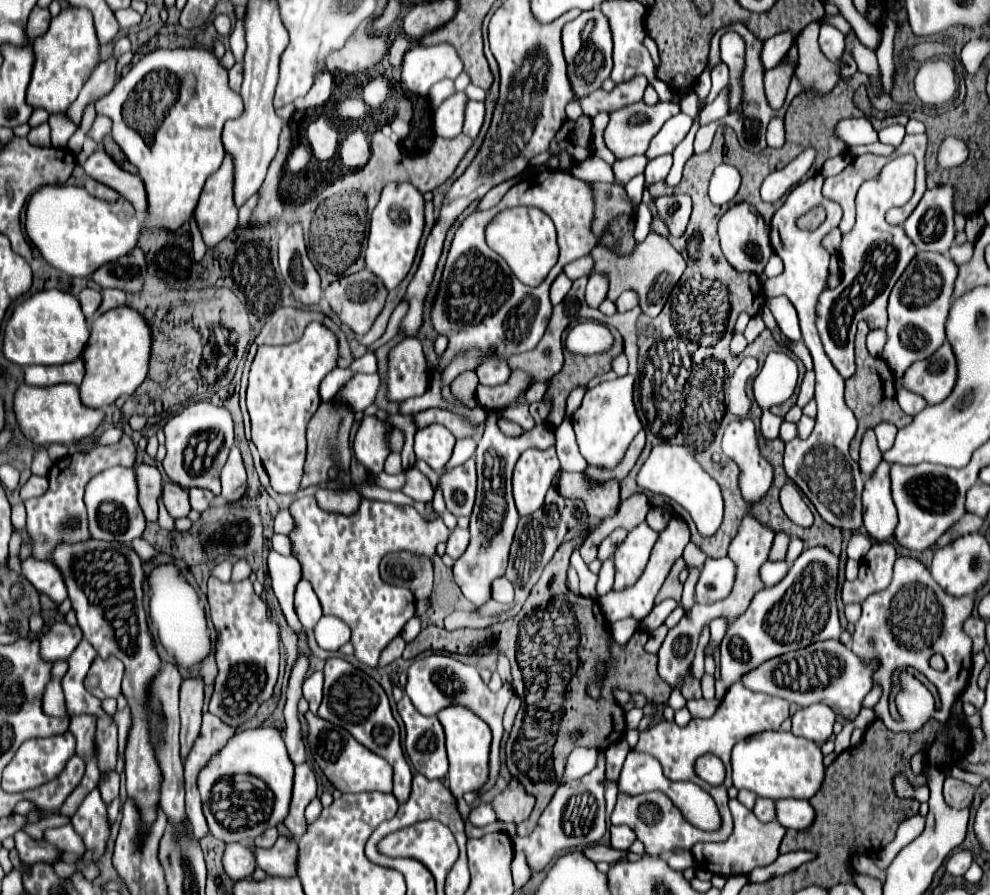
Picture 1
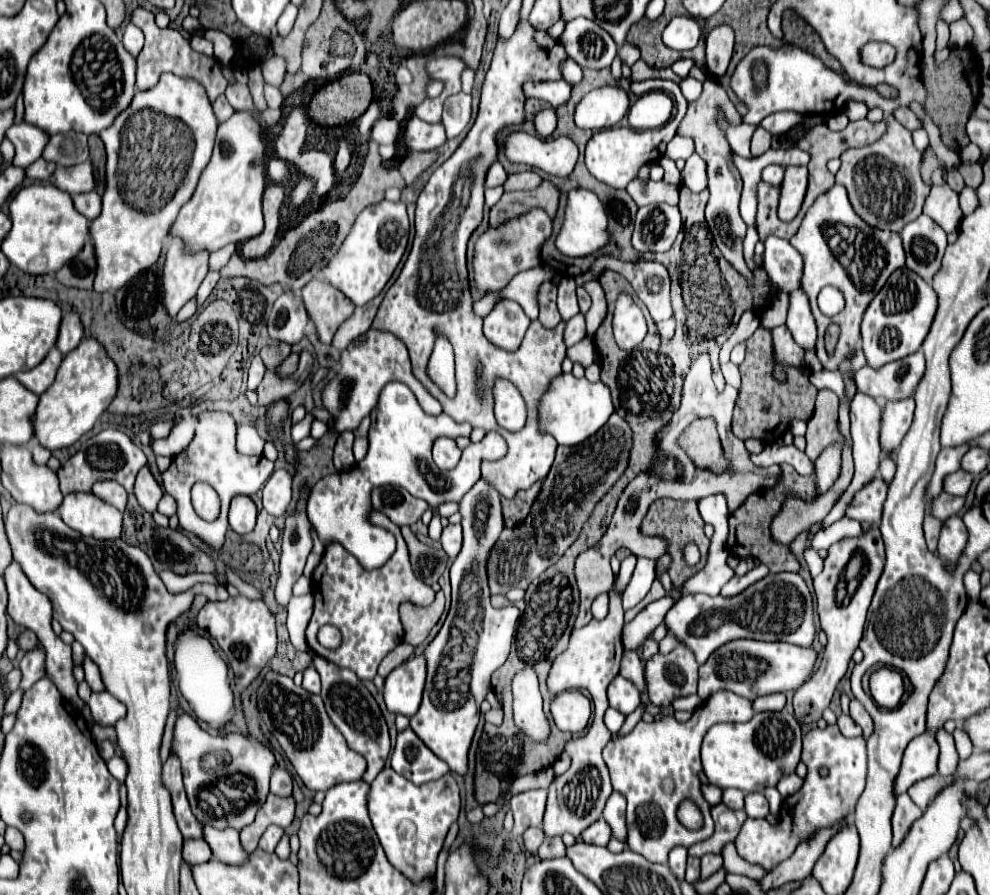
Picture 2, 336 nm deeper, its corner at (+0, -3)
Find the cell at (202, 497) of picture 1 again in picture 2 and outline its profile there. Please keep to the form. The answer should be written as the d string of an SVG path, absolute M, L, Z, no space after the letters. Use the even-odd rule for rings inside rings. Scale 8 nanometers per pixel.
M164 494L158 504L158 512L166 514L166 516L174 516L176 510L178 510L178 504L174 502L174 498L170 498L170 494Z

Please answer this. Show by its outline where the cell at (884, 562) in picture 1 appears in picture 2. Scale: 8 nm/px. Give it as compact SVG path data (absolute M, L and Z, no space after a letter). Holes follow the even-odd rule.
M872 526L872 530L864 536L844 538L828 548L824 570L820 576L814 578L816 608L820 616L820 626L828 634L828 644L822 652L822 662L814 672L814 676L806 682L806 686L800 686L794 694L792 700L794 716L800 724L816 724L822 718L824 710L830 706L834 690L840 678L846 674L848 662L862 638L866 612L874 596L878 578L882 576L884 564L886 564L886 552L878 526Z

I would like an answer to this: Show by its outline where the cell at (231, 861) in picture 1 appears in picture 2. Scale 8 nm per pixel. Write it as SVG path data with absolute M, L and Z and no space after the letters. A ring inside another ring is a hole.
M184 840L184 860L190 864L202 864L212 860L210 846L206 846L206 840Z

